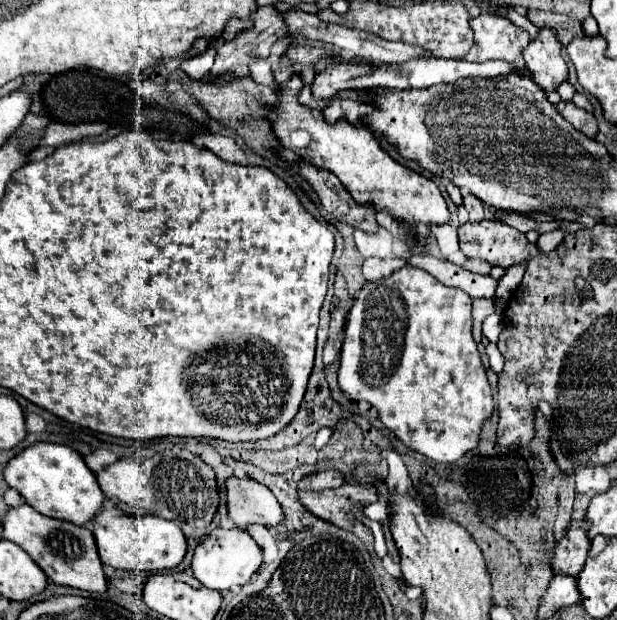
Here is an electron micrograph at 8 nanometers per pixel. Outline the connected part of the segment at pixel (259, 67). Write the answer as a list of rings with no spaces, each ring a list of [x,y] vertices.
[[[255,58],[248,68],[257,84],[270,88],[274,93],[279,91],[280,86],[273,77],[268,59]]]

